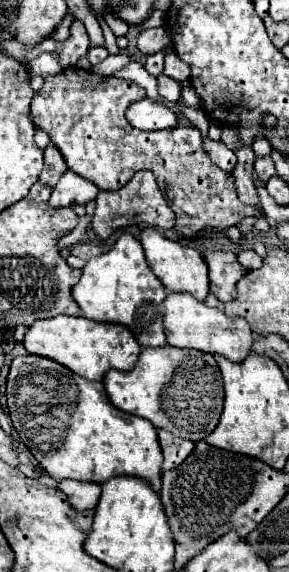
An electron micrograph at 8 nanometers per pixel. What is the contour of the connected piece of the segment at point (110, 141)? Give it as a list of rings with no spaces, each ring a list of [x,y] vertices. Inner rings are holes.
[[[68,67],[60,71],[58,75],[48,77],[40,93],[34,95],[32,121],[34,125],[42,127],[50,135],[52,143],[56,143],[56,147],[64,155],[68,169],[96,183],[98,189],[102,191],[116,191],[124,187],[140,169],[152,171],[160,191],[164,193],[164,199],[168,201],[170,209],[176,215],[174,231],[180,237],[186,237],[186,239],[208,237],[212,231],[228,229],[232,225],[238,225],[244,217],[256,215],[258,211],[254,207],[242,205],[242,201],[238,199],[232,173],[222,171],[218,165],[210,161],[210,157],[202,149],[202,135],[196,127],[172,127],[166,131],[140,131],[140,129],[134,129],[126,121],[124,113],[128,105],[142,97],[146,97],[146,91],[138,87],[134,81],[104,77],[104,75],[96,75],[92,71],[84,71],[78,67]]]

